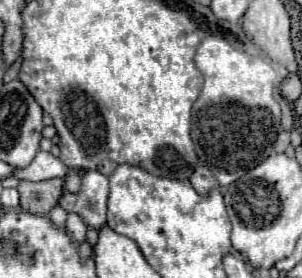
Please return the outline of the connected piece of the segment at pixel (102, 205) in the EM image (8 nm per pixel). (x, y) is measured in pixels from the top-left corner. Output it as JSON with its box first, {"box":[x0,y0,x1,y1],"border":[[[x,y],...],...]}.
{"box":[58,171,108,229],"border":[[[86,171],[82,177],[82,187],[76,195],[64,193],[58,203],[66,211],[76,211],[86,225],[100,229],[106,223],[106,197],[108,197],[108,177],[100,171]]]}

